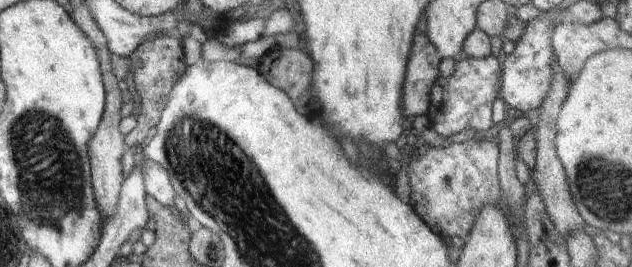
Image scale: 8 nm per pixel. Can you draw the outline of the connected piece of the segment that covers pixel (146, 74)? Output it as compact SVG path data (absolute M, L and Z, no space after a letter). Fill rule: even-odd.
M158 35L153 39L147 38L139 44L139 48L130 54L129 69L133 72L133 80L139 94L139 104L143 106L143 116L136 116L137 125L129 134L124 136L125 146L128 151L137 152L151 136L155 126L159 122L161 112L165 108L165 102L171 94L173 84L185 74L187 62L183 53L183 45L178 36Z

